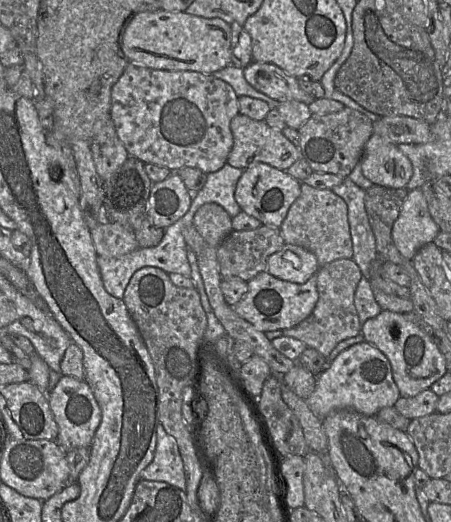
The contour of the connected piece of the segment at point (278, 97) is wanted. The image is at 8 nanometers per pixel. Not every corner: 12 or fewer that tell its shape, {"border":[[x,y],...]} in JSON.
{"border":[[252,61],[243,74],[275,101],[315,100],[297,78],[274,64]]}

